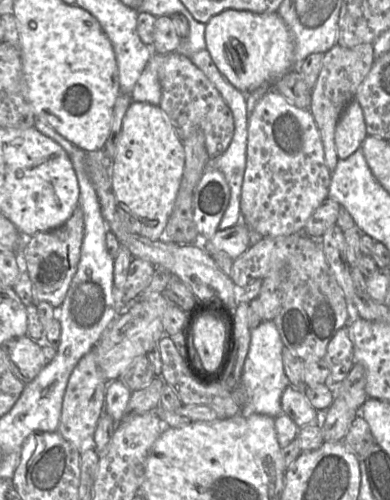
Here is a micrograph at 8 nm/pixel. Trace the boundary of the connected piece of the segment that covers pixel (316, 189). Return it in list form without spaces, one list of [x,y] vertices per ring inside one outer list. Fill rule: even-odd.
[[[271,88],[261,97],[255,106],[252,115],[249,117],[247,164],[240,198],[241,222],[244,222],[251,230],[257,232],[262,237],[280,237],[302,233],[309,217],[328,197],[330,183],[331,172],[326,165],[321,134],[311,111],[294,105],[279,91]]]

